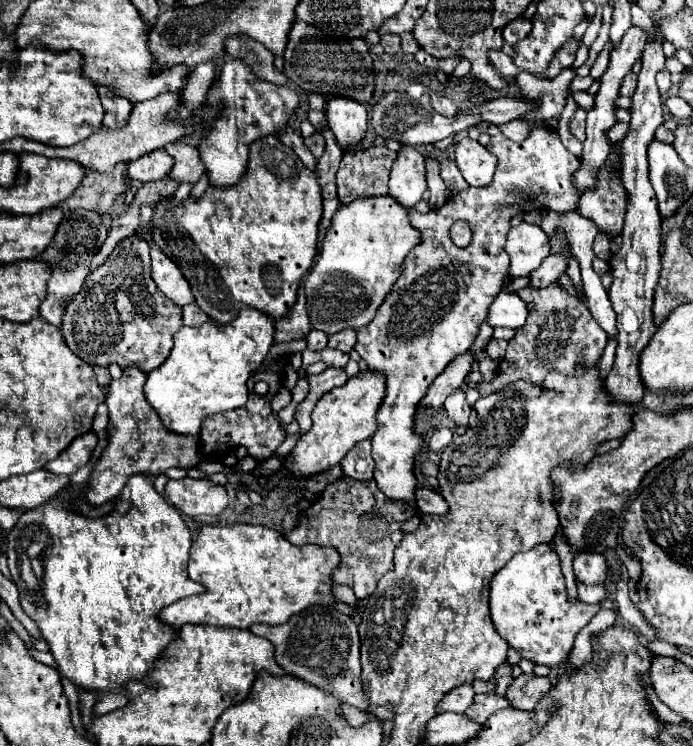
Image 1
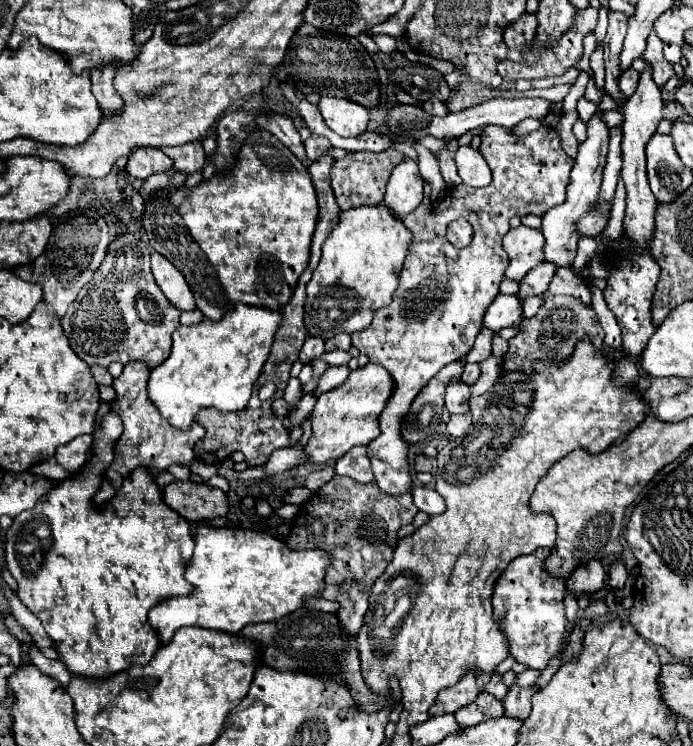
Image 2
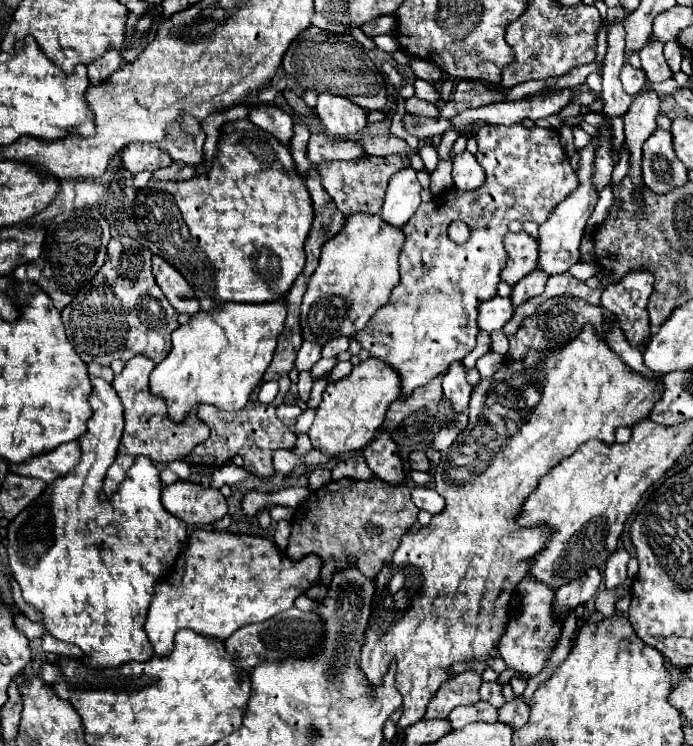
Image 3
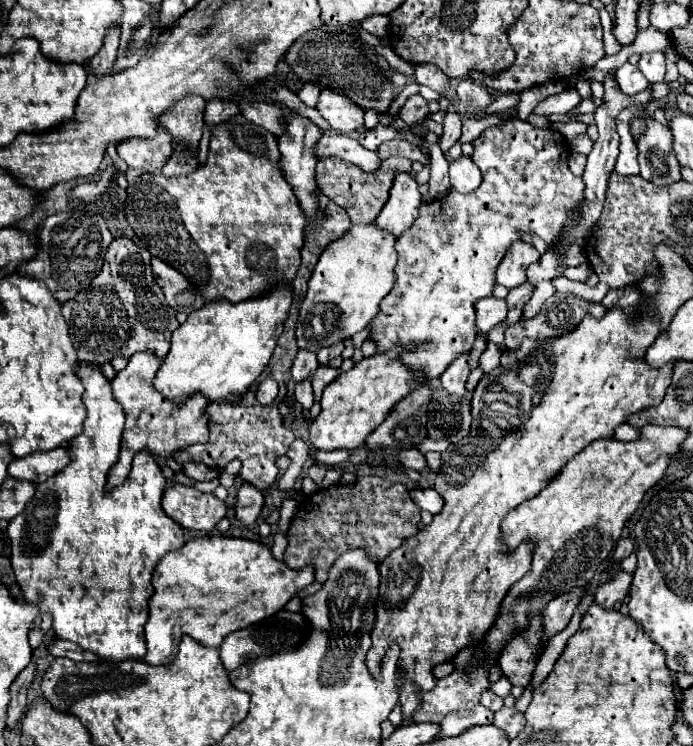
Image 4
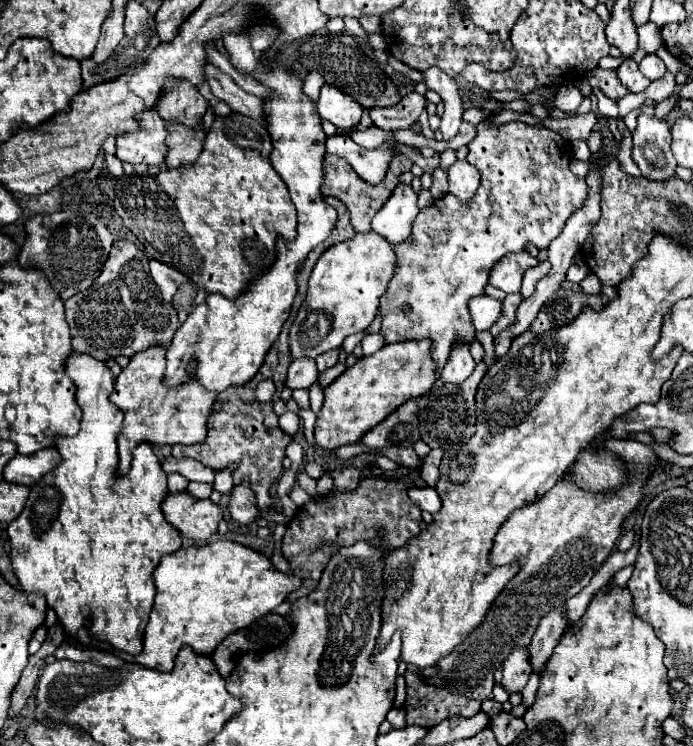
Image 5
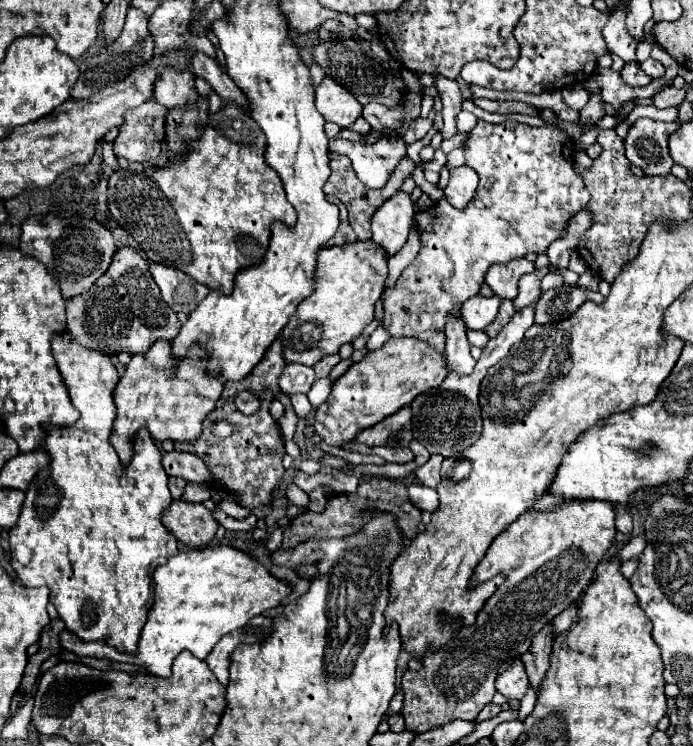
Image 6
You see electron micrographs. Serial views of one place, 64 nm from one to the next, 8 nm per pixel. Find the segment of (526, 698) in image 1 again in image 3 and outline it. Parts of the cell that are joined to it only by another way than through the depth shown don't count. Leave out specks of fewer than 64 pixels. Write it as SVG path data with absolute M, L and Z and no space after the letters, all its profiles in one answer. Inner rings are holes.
M514 696L514 700L506 702L500 710L498 710L498 720L512 724L514 728L520 728L528 722L530 716L530 706L526 704L524 696Z

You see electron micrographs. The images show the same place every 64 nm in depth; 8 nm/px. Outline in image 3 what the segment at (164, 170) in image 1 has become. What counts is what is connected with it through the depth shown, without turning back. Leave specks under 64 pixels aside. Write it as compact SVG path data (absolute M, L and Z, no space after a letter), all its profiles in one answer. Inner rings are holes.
M130 144L122 152L122 162L126 170L136 176L138 172L156 172L160 168L168 168L172 164L172 158L168 154L160 152L158 146L152 144Z

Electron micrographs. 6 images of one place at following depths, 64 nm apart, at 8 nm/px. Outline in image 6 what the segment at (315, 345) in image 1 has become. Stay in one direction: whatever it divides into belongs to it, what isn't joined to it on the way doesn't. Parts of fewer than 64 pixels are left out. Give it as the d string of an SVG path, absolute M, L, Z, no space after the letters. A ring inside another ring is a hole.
M288 364L280 376L280 388L288 396L298 394L298 392L308 392L310 386L314 384L314 368L306 364Z

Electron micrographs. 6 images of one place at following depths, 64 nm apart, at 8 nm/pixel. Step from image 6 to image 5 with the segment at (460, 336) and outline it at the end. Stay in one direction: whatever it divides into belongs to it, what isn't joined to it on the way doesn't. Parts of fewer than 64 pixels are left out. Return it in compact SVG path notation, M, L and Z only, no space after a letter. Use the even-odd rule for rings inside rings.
M456 344L456 348L452 350L452 356L448 360L448 364L444 366L444 370L440 372L440 378L444 384L454 384L460 386L474 370L474 360L470 356L468 344Z

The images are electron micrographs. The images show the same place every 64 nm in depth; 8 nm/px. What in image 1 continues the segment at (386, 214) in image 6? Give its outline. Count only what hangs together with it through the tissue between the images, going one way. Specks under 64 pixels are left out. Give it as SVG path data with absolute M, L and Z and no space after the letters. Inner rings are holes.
M402 146L390 170L390 196L412 208L426 190L426 156L414 146Z

